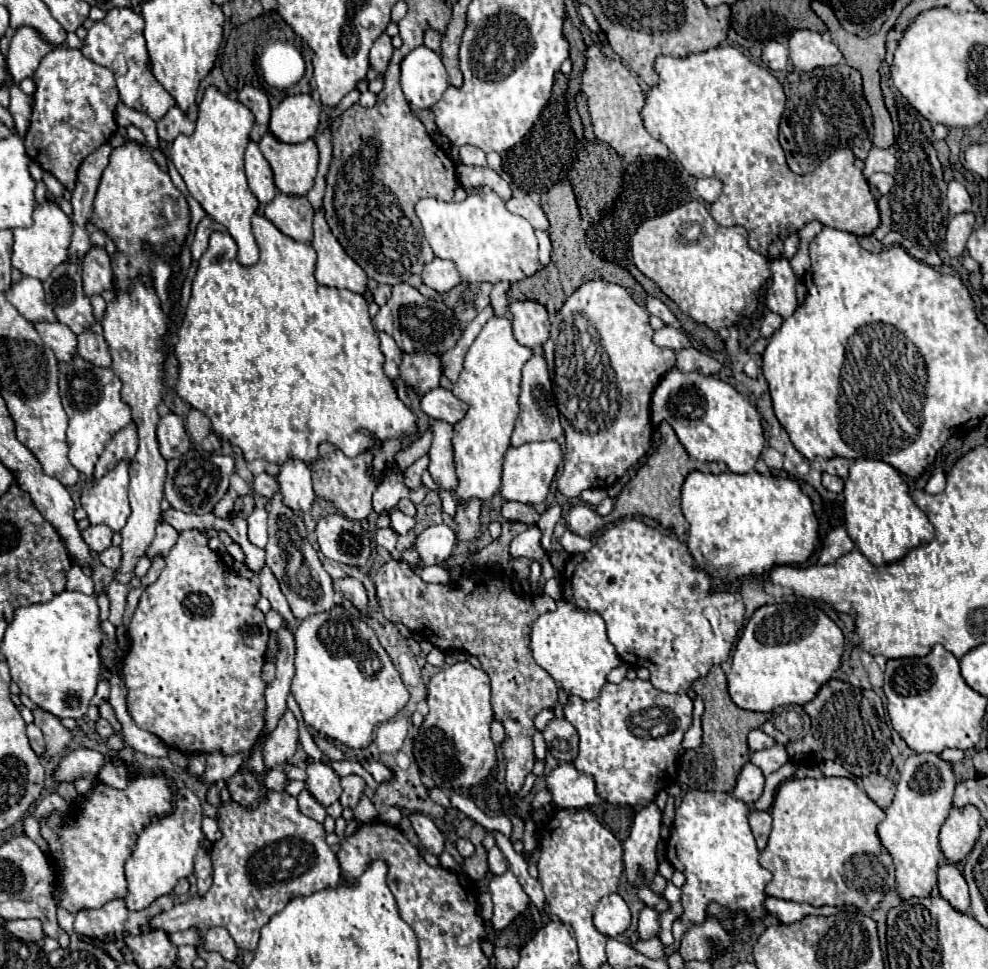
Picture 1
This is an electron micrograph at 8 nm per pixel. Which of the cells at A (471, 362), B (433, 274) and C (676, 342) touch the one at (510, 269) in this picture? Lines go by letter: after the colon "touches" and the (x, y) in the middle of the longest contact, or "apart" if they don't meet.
A: apart
B: touches (454, 265)
C: apart

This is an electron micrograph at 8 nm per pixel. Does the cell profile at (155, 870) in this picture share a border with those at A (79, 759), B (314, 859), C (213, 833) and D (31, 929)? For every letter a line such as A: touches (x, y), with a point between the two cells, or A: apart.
A: apart
B: touches (201, 808)
C: touches (202, 829)
D: apart

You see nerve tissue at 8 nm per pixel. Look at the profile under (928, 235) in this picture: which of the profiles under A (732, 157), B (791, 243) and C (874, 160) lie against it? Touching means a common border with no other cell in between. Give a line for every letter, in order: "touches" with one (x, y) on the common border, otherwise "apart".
A: touches (878, 212)
B: apart
C: touches (896, 160)

